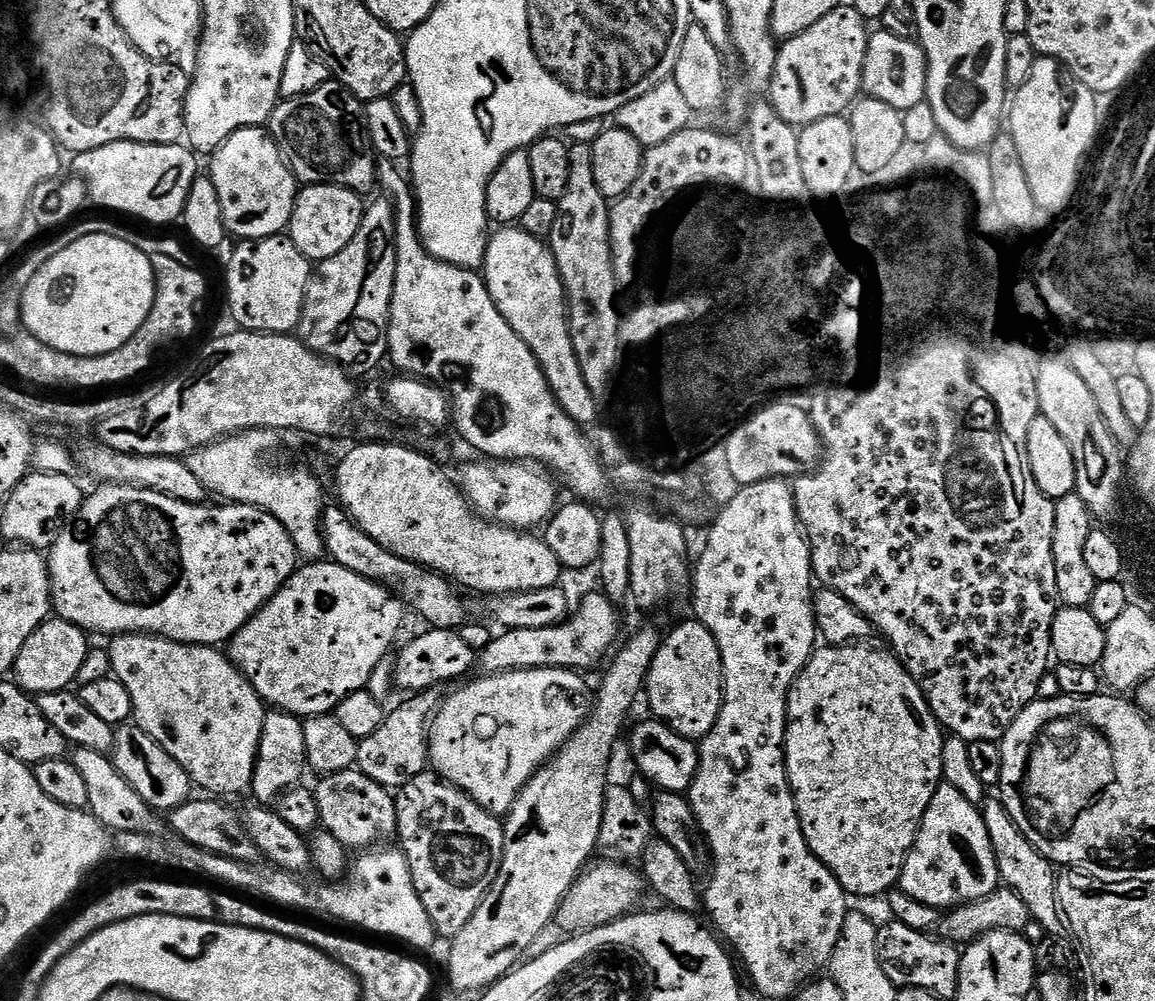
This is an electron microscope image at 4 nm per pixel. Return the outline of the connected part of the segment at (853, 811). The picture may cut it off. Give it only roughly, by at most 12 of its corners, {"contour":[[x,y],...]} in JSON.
{"contour":[[820,646],[784,765],[849,897],[893,891],[946,739],[891,651]]}

